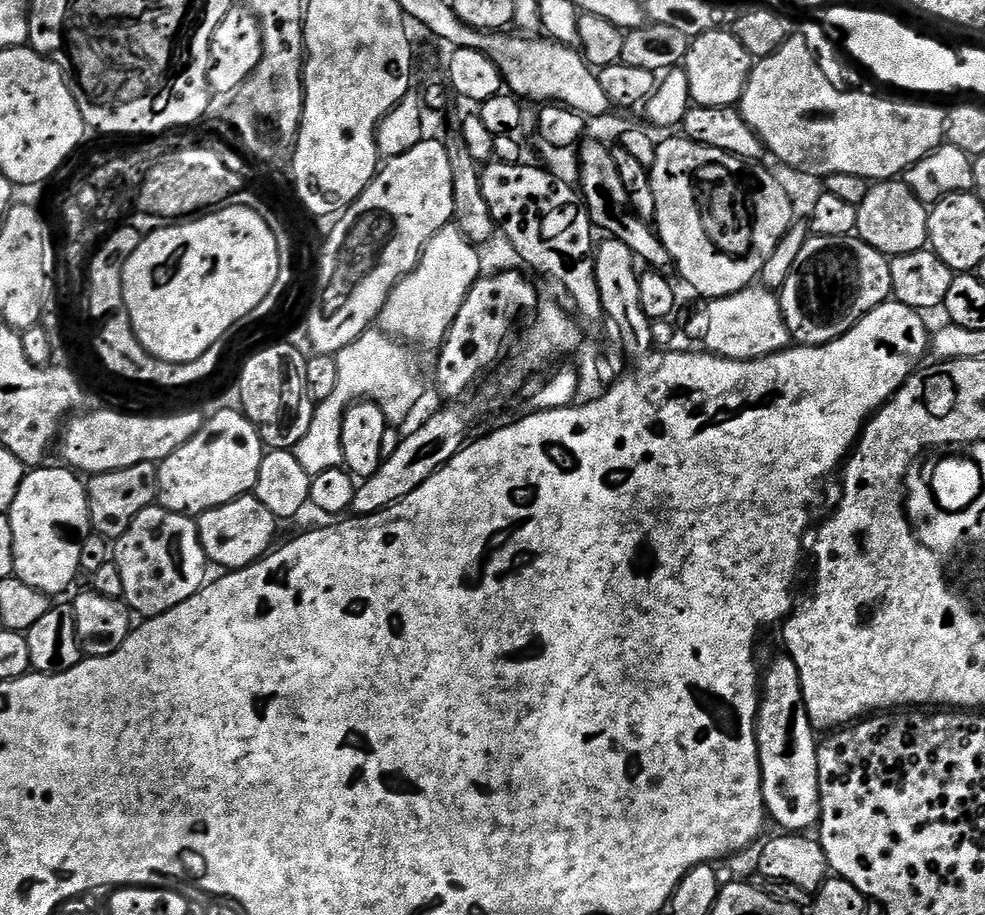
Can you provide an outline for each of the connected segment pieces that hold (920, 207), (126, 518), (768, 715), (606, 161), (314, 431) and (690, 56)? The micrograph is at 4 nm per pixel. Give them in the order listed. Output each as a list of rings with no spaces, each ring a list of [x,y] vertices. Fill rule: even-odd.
[[[903,179],[881,180],[868,189],[857,207],[858,226],[855,235],[886,257],[925,251],[928,242],[929,209],[908,189]]]
[[[138,462],[138,466],[126,466],[122,470],[110,470],[89,475],[86,487],[92,532],[98,536],[105,536],[110,542],[121,540],[130,530],[134,518],[138,518],[138,514],[142,514],[142,510],[153,507],[158,496],[157,482],[157,465],[150,462]]]
[[[781,654],[766,668],[762,680],[760,714],[756,719],[756,741],[760,747],[760,773],[764,787],[764,807],[777,829],[788,834],[804,834],[820,822],[818,782],[818,736],[813,728],[800,685],[798,666],[791,656]]]
[[[585,139],[579,145],[580,152],[580,184],[578,191],[584,198],[584,204],[593,225],[600,228],[613,240],[621,240],[634,253],[637,261],[644,260],[649,269],[668,270],[673,267],[670,254],[666,246],[656,235],[653,225],[649,221],[636,215],[630,202],[630,194],[626,194],[626,186],[622,186],[622,178],[618,174],[618,166],[612,157],[612,148],[604,145],[600,140]]]
[[[369,330],[336,353],[338,383],[334,385],[330,398],[319,401],[313,407],[310,430],[306,430],[302,442],[298,442],[294,450],[306,474],[313,477],[343,465],[342,422],[353,404],[376,404],[392,426],[401,426],[411,418],[412,411],[419,406],[424,396],[424,376],[420,373],[419,362],[407,350],[401,341],[387,332]]]
[[[717,30],[701,32],[688,45],[683,65],[686,78],[690,78],[690,94],[697,108],[731,108],[744,97],[748,79],[754,67],[754,58],[738,42],[735,31]]]

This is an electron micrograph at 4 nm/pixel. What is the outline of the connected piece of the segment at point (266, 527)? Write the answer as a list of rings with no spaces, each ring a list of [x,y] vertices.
[[[255,494],[228,502],[226,506],[218,506],[214,510],[206,510],[196,520],[198,534],[202,542],[202,550],[208,555],[209,561],[220,570],[235,570],[255,564],[263,560],[273,547],[272,539],[276,536],[278,521],[262,502],[258,502]]]

